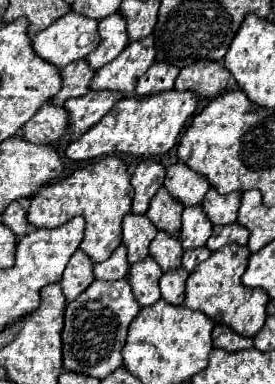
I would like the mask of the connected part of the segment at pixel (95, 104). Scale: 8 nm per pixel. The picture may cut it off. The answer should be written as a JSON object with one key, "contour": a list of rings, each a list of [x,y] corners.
{"contour":[[[90,90],[84,96],[68,100],[64,104],[64,108],[70,112],[70,128],[72,130],[80,130],[80,132],[90,130],[122,98],[124,96],[120,92],[112,92],[112,90]]]}

